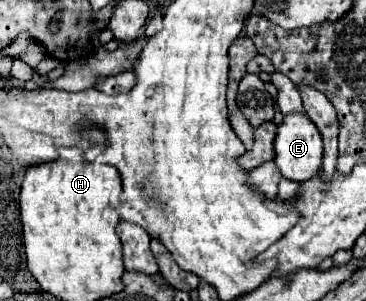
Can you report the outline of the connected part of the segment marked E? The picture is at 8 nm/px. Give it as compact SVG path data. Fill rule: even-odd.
M291 113L285 115L283 123L277 127L277 139L275 139L275 163L281 171L281 175L289 181L303 183L305 179L313 179L317 171L321 171L321 159L323 159L323 141L317 131L317 127L307 119L303 113Z

